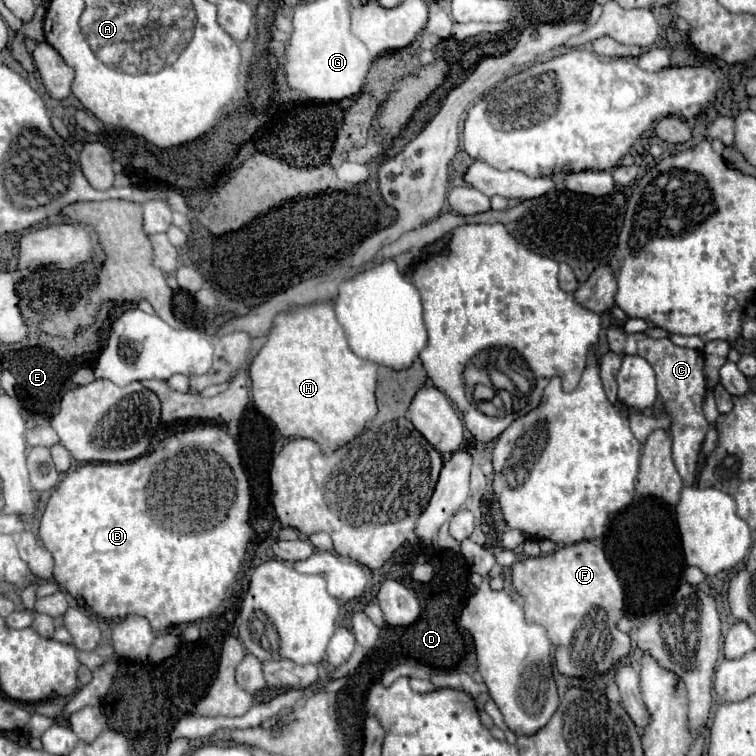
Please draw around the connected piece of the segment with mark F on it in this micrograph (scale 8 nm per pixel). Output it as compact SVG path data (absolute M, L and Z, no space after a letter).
M598 540L581 541L571 546L563 546L553 554L539 558L525 558L513 564L513 586L523 596L527 624L539 624L547 628L551 646L555 648L557 670L563 676L589 680L599 674L607 674L619 660L631 652L629 634L617 628L617 622L625 614L625 584L613 570L611 562Z

